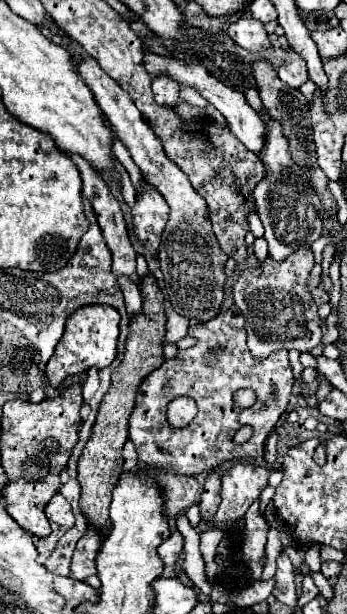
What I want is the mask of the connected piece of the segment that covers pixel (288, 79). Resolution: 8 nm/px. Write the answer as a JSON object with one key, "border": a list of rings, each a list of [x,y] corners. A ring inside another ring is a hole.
{"border":[[[293,49],[285,51],[285,63],[279,67],[279,79],[291,89],[299,89],[307,81],[307,69],[303,57],[299,57]]]}

